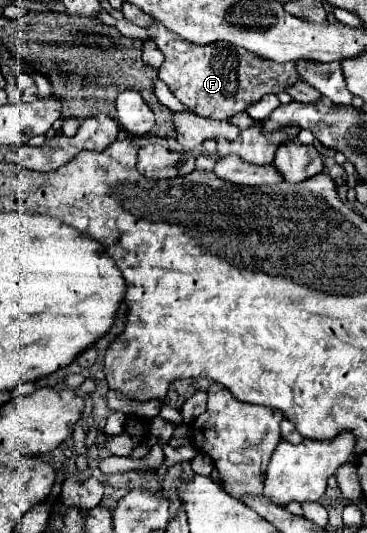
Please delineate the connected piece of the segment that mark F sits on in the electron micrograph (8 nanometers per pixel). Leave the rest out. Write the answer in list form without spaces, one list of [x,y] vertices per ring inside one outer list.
[[[154,22],[148,28],[152,40],[164,54],[164,64],[158,68],[158,78],[168,84],[172,94],[198,116],[228,120],[234,114],[246,110],[250,104],[256,104],[264,94],[276,94],[290,86],[298,76],[250,76],[250,54],[244,48],[234,48],[228,44],[210,44],[196,46],[184,42],[178,34],[172,34],[168,28]]]

